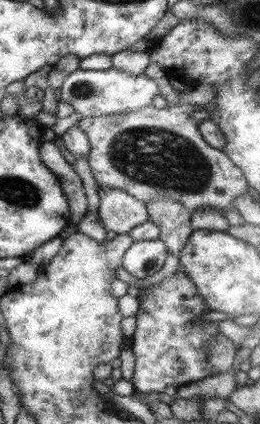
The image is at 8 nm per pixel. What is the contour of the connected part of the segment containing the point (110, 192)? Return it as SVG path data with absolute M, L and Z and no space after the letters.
M98 186L98 219L107 231L116 234L128 234L128 231L140 223L148 221L145 202L134 199L122 189L108 189Z

